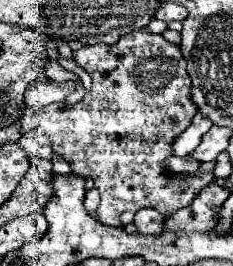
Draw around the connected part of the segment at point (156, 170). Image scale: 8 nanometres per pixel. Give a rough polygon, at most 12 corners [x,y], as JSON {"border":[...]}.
{"border":[[142,28],[74,48],[74,106],[26,110],[98,220],[190,206],[214,172],[164,168],[198,112],[180,48]]}

